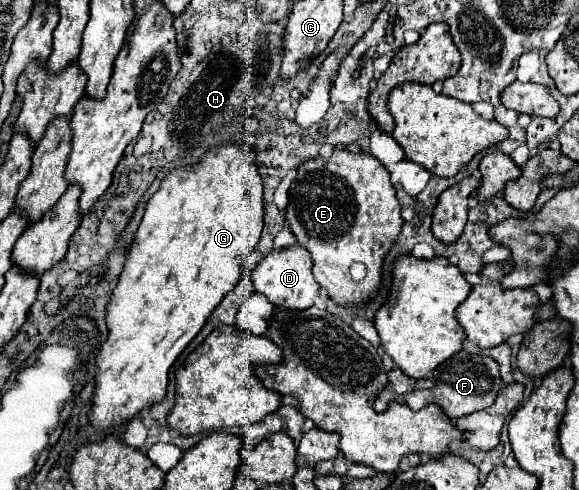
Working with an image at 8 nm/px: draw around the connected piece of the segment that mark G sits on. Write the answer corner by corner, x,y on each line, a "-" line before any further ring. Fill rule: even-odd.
241,144
209,150
193,168
167,174
161,188
147,202
145,216
127,250
123,272
105,310
109,332
95,358
97,374
89,412
89,424
97,432
121,426
165,398
169,368
199,334
223,296
235,288
241,262
259,242
263,214
263,182
253,156

